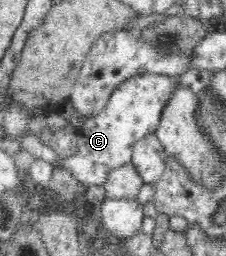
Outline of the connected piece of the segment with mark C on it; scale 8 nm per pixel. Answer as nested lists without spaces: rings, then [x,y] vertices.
[[[161,74],[136,75],[126,79],[112,91],[108,104],[96,116],[85,118],[82,127],[76,131],[77,145],[72,156],[61,156],[54,146],[44,146],[40,138],[30,130],[28,136],[20,140],[20,146],[36,159],[43,159],[52,166],[64,166],[86,188],[92,185],[102,186],[113,168],[131,162],[133,144],[148,133],[155,132],[161,108],[170,98],[170,91],[176,83],[177,77],[170,78]]]

